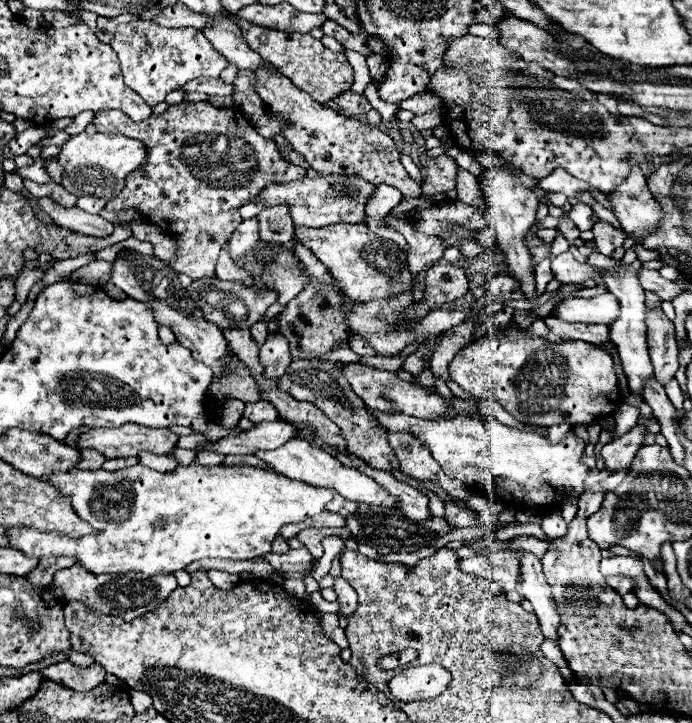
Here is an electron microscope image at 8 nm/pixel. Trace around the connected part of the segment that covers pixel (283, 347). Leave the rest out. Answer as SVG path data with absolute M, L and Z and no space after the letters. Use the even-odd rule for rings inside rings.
M269 336L261 346L259 360L263 364L263 376L267 380L277 380L279 376L283 376L283 372L291 364L287 340L283 340L283 336Z

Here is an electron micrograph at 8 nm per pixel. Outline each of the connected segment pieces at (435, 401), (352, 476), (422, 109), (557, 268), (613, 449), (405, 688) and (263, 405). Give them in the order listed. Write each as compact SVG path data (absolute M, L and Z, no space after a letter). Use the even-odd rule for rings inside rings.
M343 364L341 372L347 378L347 382L351 384L353 392L359 398L363 398L363 402L369 408L399 408L399 412L407 412L411 416L455 416L445 406L445 402L441 400L441 396L429 394L427 390L423 390L423 388L419 388L415 384L407 384L407 382L399 380L395 372L367 368L363 364Z
M293 438L289 444L283 444L275 452L257 452L257 456L263 458L263 462L267 462L279 474L283 474L283 476L287 476L291 480L307 482L311 486L333 488L347 500L357 500L357 502L365 502L365 504L383 504L387 508L395 508L395 498L389 496L375 480L371 480L367 474L363 474L363 472L359 472L355 468L343 466L335 456L331 456L329 452L325 452L321 448L311 446L305 440L295 440Z
M423 92L423 94L415 94L415 96L407 98L407 100L397 102L397 106L401 110L411 110L413 114L419 116L419 114L425 114L425 112L431 112L431 110L439 108L441 100L437 96L433 96L431 92Z
M565 252L551 260L551 272L553 272L553 278L563 284L581 284L581 282L597 276L599 268L595 268L587 262L581 264L573 258L571 252Z
M633 426L625 436L621 436L615 442L609 442L601 448L601 456L605 458L605 468L609 470L627 470L631 466L631 460L635 458L635 452L641 448L643 442L643 426Z
M435 663L409 666L391 678L391 694L403 702L427 700L439 696L449 680L449 672Z
M259 400L259 402L253 402L253 404L245 404L245 412L243 412L245 418L249 418L251 422L271 422L275 420L279 414L275 412L275 406L267 400Z

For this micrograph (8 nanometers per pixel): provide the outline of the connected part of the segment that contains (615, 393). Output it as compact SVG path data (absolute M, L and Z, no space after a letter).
M491 328L483 338L471 342L461 352L457 352L453 362L449 364L449 376L453 382L457 382L465 392L469 392L475 398L493 398L513 418L539 426L553 426L559 422L567 422L571 426L575 424L589 426L613 414L621 404L613 360L609 352L581 340L549 342L547 338L531 336L529 332Z

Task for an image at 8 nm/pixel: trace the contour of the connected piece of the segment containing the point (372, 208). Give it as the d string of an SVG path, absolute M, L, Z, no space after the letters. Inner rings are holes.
M379 184L373 194L367 198L367 226L372 232L377 232L379 237L392 239L405 254L408 253L408 245L405 238L393 228L389 228L385 224L385 216L389 214L389 210L393 206L399 204L401 200L401 192L397 188L391 188L389 184ZM371 220L371 222L369 222Z

